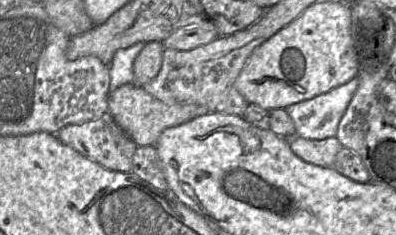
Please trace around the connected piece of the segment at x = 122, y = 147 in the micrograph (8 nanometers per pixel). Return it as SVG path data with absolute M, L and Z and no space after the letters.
M108 111L98 119L65 126L55 135L62 143L108 170L132 171L132 159L138 145L117 125Z

